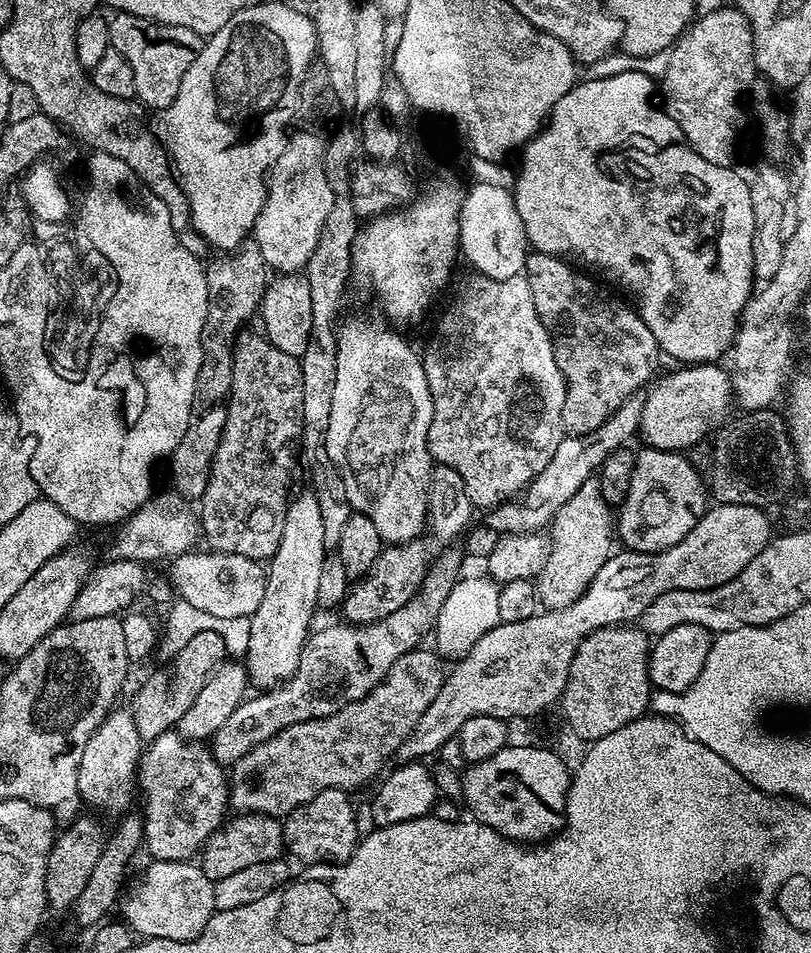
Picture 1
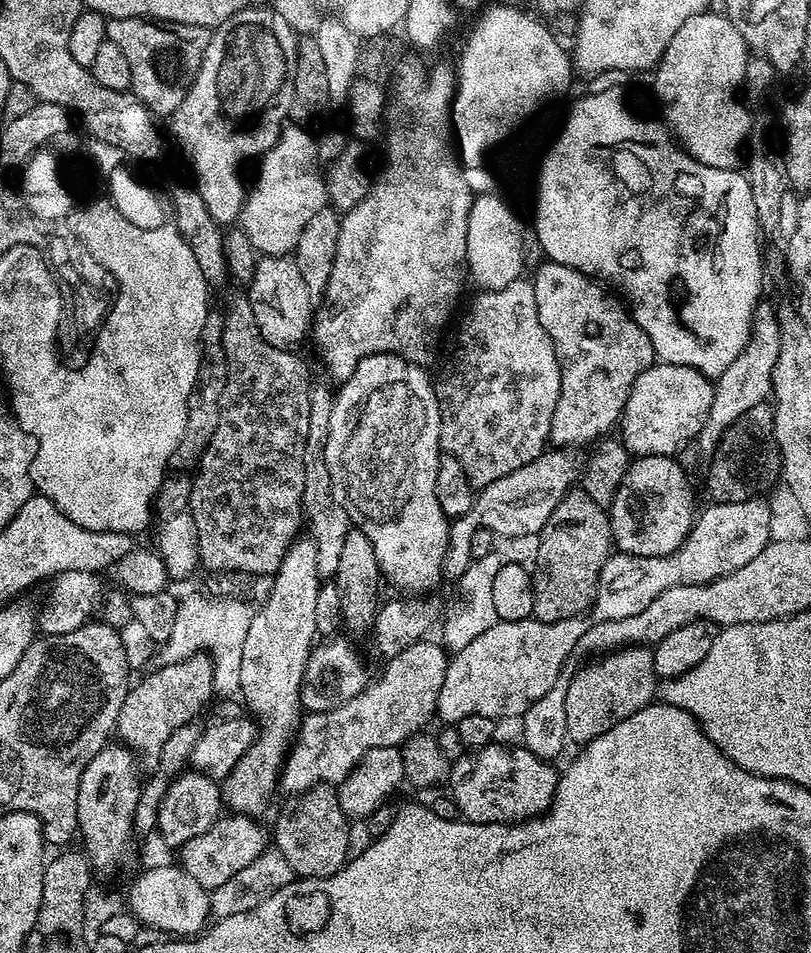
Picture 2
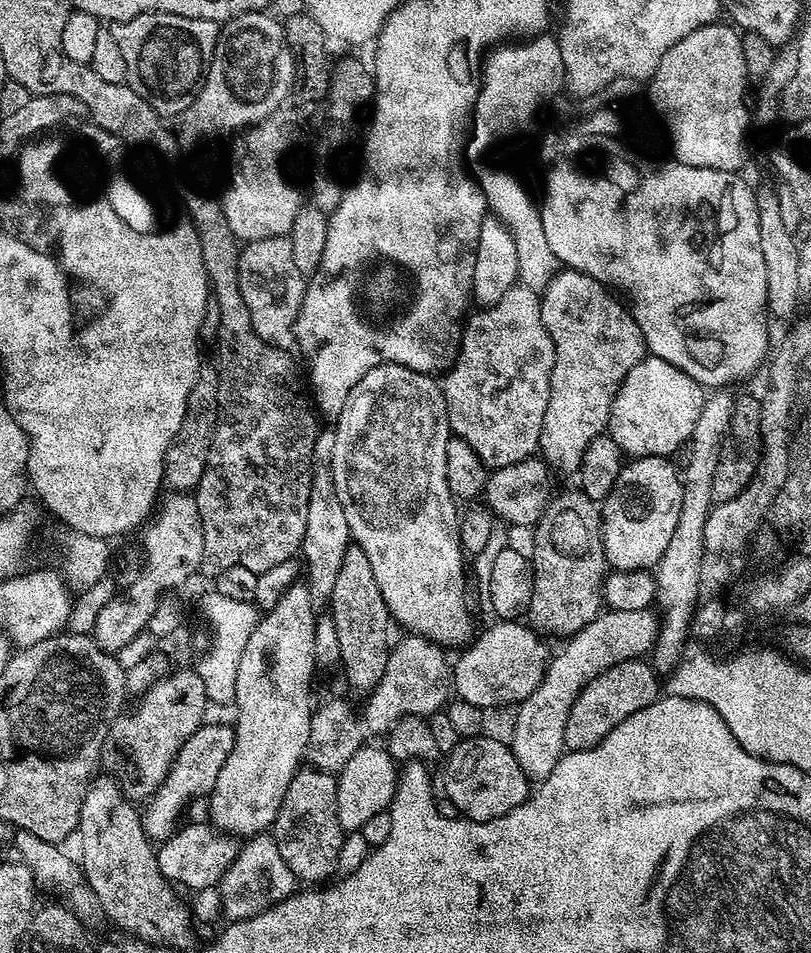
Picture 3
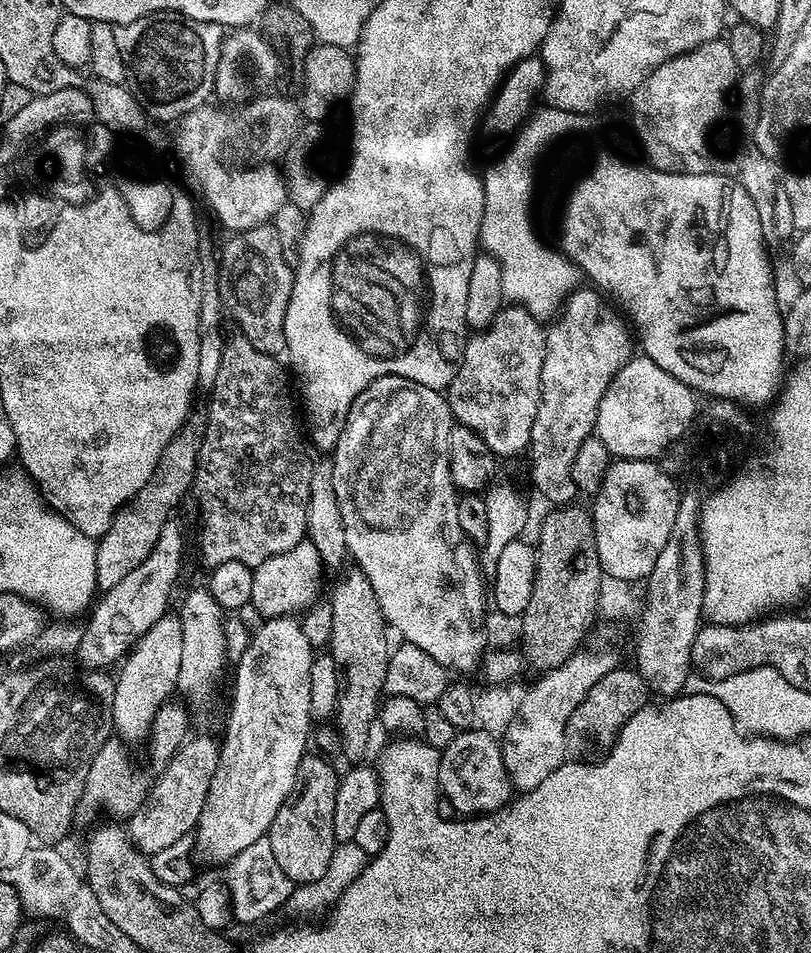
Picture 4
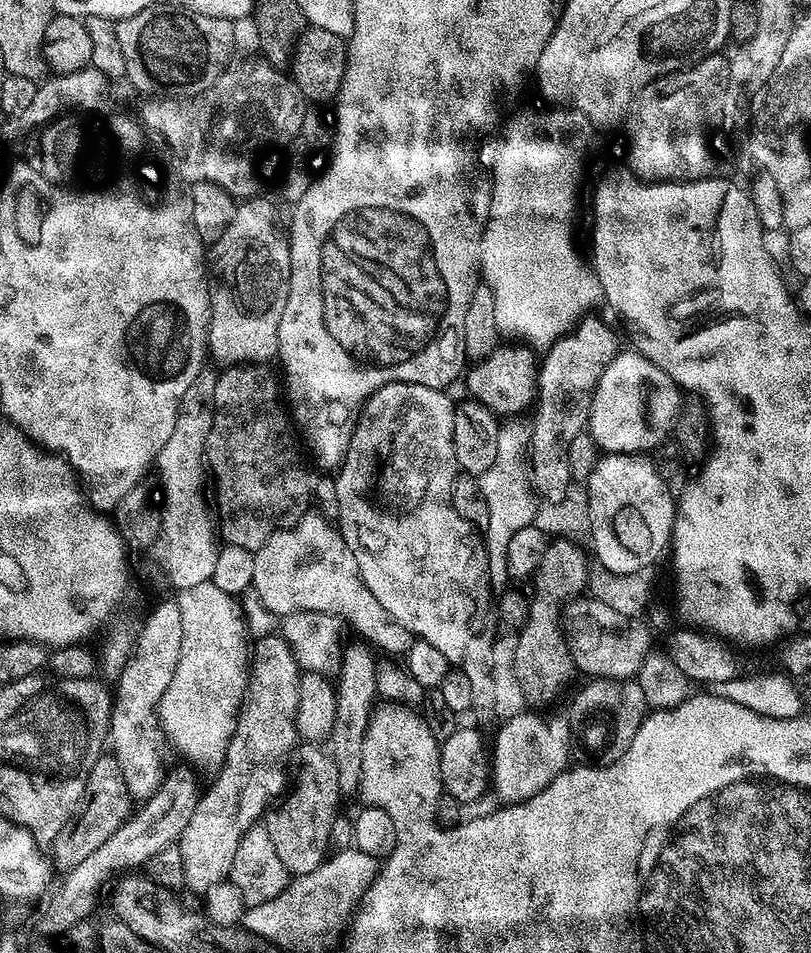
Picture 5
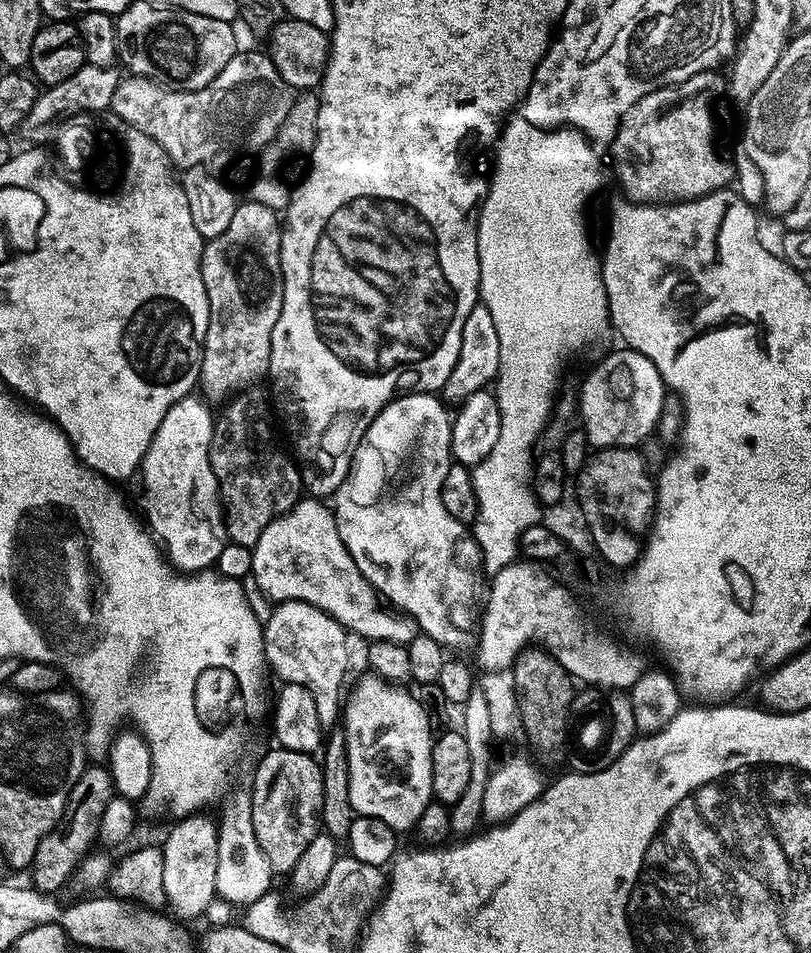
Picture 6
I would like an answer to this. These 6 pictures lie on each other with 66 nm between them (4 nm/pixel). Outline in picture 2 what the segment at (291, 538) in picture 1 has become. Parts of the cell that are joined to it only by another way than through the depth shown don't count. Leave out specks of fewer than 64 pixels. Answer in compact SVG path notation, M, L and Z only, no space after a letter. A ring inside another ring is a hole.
M310 538L293 542L288 547L286 558L282 558L279 570L271 577L272 589L268 592L268 601L255 609L250 622L250 631L243 645L239 695L248 703L247 711L254 717L258 731L250 750L242 754L238 766L234 766L234 770L222 781L223 803L228 808L232 807L229 809L233 813L263 817L268 799L278 792L280 773L290 751L290 742L295 741L300 727L306 662L318 636L314 606L318 603L322 581L317 568L316 543Z

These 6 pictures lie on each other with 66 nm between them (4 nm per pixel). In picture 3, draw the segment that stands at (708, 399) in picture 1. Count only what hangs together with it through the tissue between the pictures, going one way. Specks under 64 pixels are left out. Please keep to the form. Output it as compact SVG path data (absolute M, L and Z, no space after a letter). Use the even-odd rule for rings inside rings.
M645 355L630 370L612 405L612 417L608 419L607 435L618 442L625 457L663 456L671 457L691 441L694 426L698 426L698 416L706 399L705 389L690 374L670 366L662 358Z

